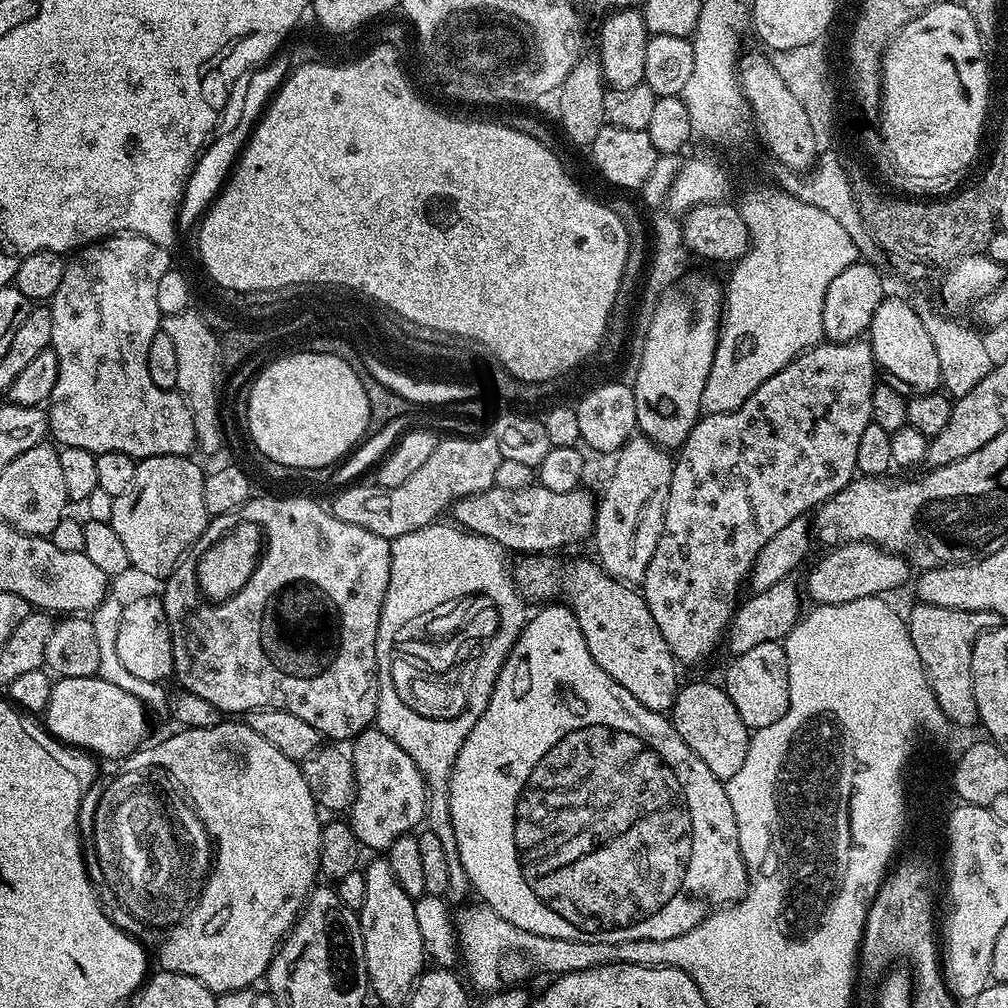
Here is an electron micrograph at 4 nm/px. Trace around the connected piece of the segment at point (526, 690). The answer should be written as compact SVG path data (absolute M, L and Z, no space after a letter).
M548 602L541 608L544 609L533 620L531 617L520 629L520 635L516 637L512 649L510 649L507 656L503 657L501 664L504 665L501 666L500 673L497 674L496 681L492 684L492 692L487 693L488 705L486 710L478 718L474 730L470 730L470 734L462 742L462 750L458 754L450 774L450 790L448 791L450 818L454 822L454 838L458 838L458 858L462 858L462 866L468 875L471 891L473 893L477 892L480 895L477 897L489 908L493 908L495 912L502 914L502 918L506 918L506 922L514 922L514 926L518 926L518 930L526 930L531 936L566 938L578 942L614 942L615 944L641 940L642 938L650 938L651 940L678 938L682 934L686 934L686 930L698 926L698 922L706 919L709 912L721 906L735 904L748 890L748 868L744 865L744 858L740 853L738 822L734 818L734 810L730 806L725 781L719 780L714 774L710 774L706 762L702 762L702 758L698 758L698 754L694 754L694 750L690 750L690 746L686 746L686 742L682 742L678 730L674 730L671 719L665 713L651 712L646 706L642 706L642 702L638 702L638 698L634 698L634 694L630 694L630 690L622 690L622 686L618 686L618 682L614 682L614 678L610 678L610 674L606 674L606 670L602 670L602 666L598 666L598 662L594 662L594 658L590 658L590 646L586 646L582 626L578 626L578 618L574 618L574 614L569 610L567 604Z

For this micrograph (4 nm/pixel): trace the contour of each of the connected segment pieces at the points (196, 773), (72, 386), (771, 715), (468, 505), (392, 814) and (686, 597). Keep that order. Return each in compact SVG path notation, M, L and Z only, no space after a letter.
M221 722L213 728L176 731L180 732L166 737L149 754L148 760L152 763L149 765L167 772L196 809L196 817L204 823L214 845L214 863L188 915L167 933L173 952L168 948L161 950L159 967L165 972L193 976L214 994L237 992L252 988L255 980L265 979L280 941L292 931L309 892L317 883L321 813L310 794L310 786L306 786L303 767L286 758L282 750L270 746L266 738L254 734L247 723Z
M121 234L97 240L95 244L79 249L71 257L73 260L67 261L62 286L58 286L50 301L54 318L51 348L58 358L58 382L46 411L50 436L57 445L78 446L95 453L118 450L118 454L130 454L138 462L155 456L191 457L197 451L191 408L179 391L170 388L159 389L156 425L152 428L153 434L164 440L136 440L136 380L141 380L145 389L154 389L146 354L150 354L154 334L161 331L157 291L158 282L170 268L168 255L169 249L150 242L150 238Z
M781 641L761 642L759 646L753 646L746 650L746 654L735 657L731 662L733 664L724 672L722 687L749 730L770 726L788 713L790 674L786 650Z
M493 486L487 488L485 492L456 501L450 509L450 516L453 516L451 519L464 531L473 532L475 536L484 536L509 553L512 551L520 552L516 554L552 554L560 550L556 548L564 548L567 544L580 544L587 536L589 539L593 535L596 527L598 500L595 495L592 497L586 489L587 487L581 486L566 494L558 494L555 490L546 490L539 486L526 490L502 490Z
M375 726L365 728L351 741L350 755L356 775L356 796L350 809L352 829L365 849L387 850L397 838L423 825L428 797L424 776L414 766L414 758Z
M863 339L851 340L845 344L817 343L795 360L791 360L785 368L776 371L773 376L768 376L766 382L762 382L758 390L754 390L750 398L742 402L740 408L701 415L690 430L686 442L680 445L678 449L680 457L677 455L672 465L670 494L664 511L664 529L658 538L658 546L650 558L650 566L646 566L642 595L646 606L650 606L650 614L654 614L654 622L658 622L658 630L662 630L662 638L666 638L666 646L670 646L670 650L681 665L700 664L719 644L721 647L728 626L732 623L732 615L738 607L736 595L739 594L743 584L745 587L762 546L766 546L766 542L770 542L770 538L774 538L774 534L778 534L782 526L794 522L794 518L819 509L824 501L842 491L857 475L858 442L862 438L862 430L866 430L866 426L872 423L872 395L878 383L876 372L878 373L878 365L872 356L872 346Z

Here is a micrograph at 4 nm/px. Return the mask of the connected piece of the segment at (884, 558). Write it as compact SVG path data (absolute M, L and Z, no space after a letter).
M854 540L851 542L841 543L839 546L833 547L829 556L824 556L812 569L808 572L808 592L806 588L806 596L813 601L813 605L822 604L845 604L846 602L854 602L861 600L867 596L880 596L888 594L884 592L892 592L895 588L900 588L908 580L908 572L910 573L910 565L903 555L897 554L887 548L880 547L879 544L870 544L867 540Z

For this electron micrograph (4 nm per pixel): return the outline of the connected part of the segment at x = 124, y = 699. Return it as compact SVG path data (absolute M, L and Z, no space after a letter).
M99 674L86 678L59 677L53 683L48 708L42 713L47 731L60 743L108 760L130 755L147 738L148 719L150 713L141 700L126 694L122 686L106 682Z

